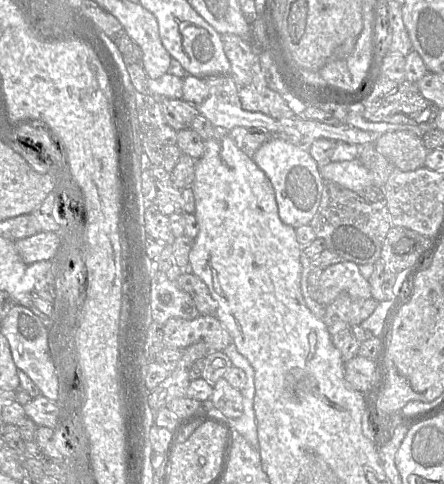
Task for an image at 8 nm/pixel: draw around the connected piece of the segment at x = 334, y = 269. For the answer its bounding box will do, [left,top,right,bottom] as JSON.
[309,261,372,305]

